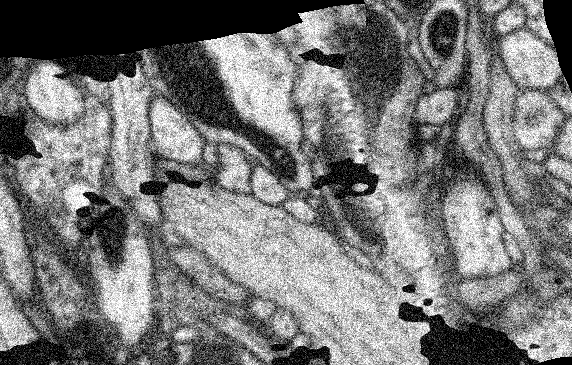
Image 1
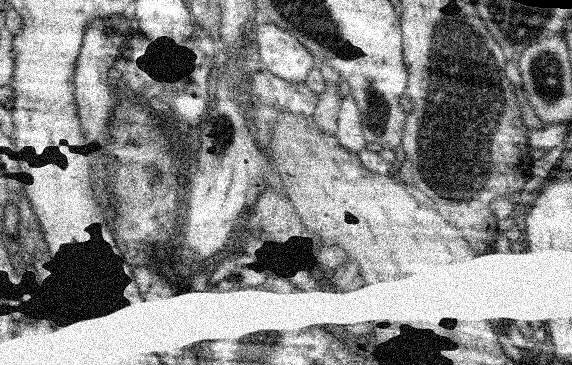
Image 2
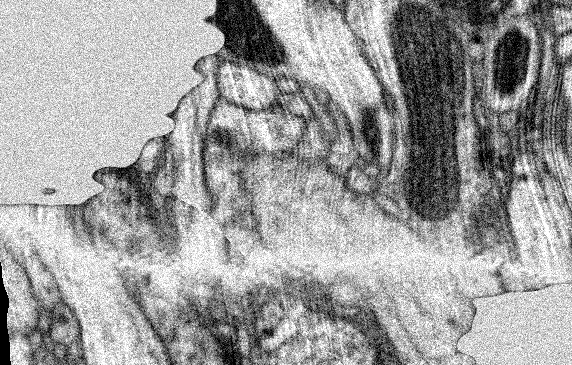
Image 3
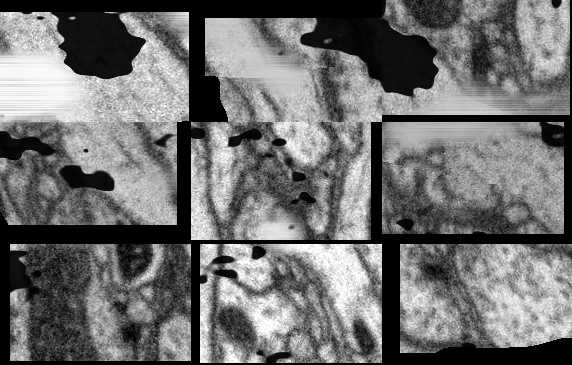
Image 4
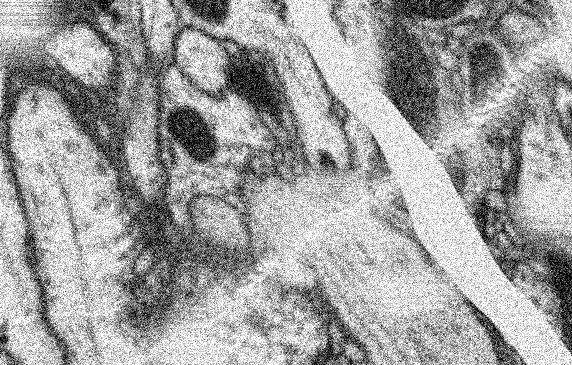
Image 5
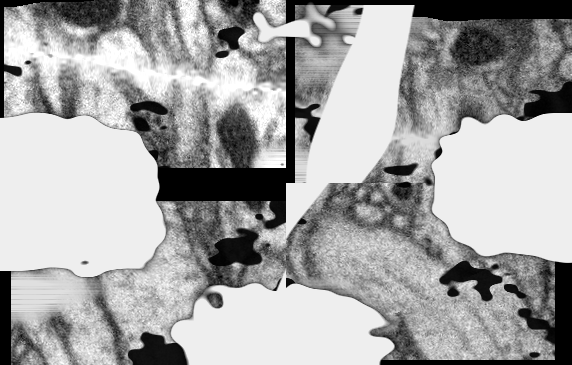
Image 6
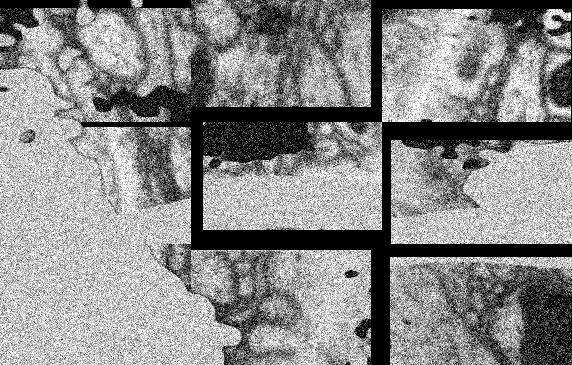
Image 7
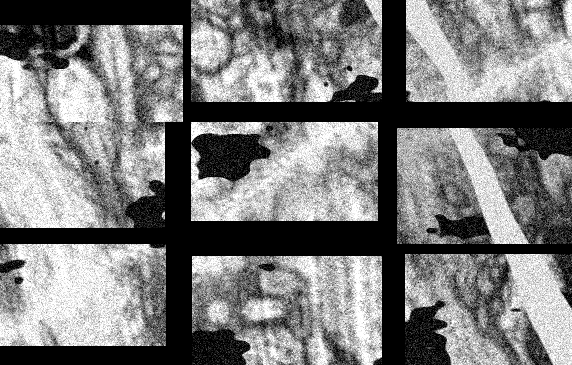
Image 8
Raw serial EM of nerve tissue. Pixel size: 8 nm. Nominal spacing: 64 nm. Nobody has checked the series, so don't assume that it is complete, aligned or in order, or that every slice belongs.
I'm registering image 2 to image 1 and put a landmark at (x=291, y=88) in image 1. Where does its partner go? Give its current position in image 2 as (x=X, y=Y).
(x=400, y=42)

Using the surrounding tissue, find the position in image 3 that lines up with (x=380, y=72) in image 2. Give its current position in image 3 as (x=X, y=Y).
(x=348, y=74)

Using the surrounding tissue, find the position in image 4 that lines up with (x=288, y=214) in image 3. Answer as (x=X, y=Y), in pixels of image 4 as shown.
(x=469, y=148)

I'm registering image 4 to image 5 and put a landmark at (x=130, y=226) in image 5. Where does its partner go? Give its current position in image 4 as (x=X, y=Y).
(x=386, y=187)

